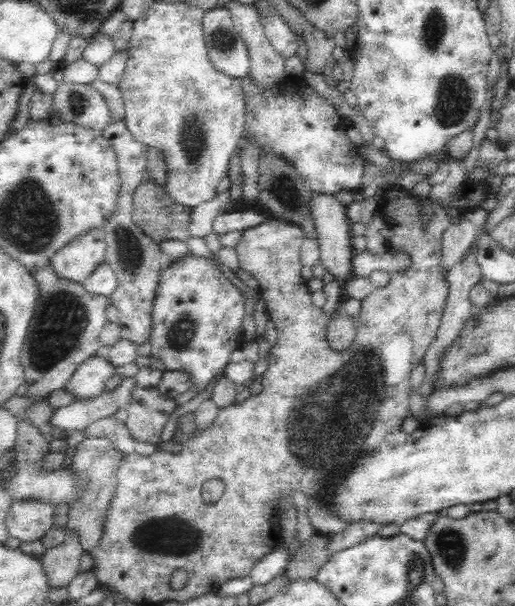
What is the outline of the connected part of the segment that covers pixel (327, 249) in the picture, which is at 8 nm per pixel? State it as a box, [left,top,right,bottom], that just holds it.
[308,191,353,285]

